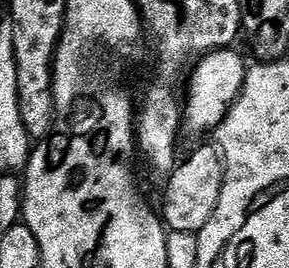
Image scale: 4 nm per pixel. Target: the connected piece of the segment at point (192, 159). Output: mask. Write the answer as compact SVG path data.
M217 147L198 148L186 161L179 163L169 173L166 193L162 196L160 215L170 232L200 233L208 226L208 218L216 214L220 190L224 190L226 166Z

